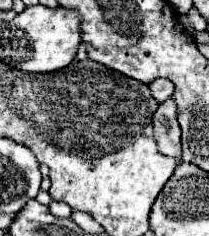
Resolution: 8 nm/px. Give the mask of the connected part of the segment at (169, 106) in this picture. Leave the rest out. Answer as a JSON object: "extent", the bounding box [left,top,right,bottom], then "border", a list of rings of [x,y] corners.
{"extent":[153,99,181,161],"border":[[[173,99],[163,101],[153,117],[153,127],[159,151],[181,161],[181,127],[175,113],[177,113],[175,101]]]}

